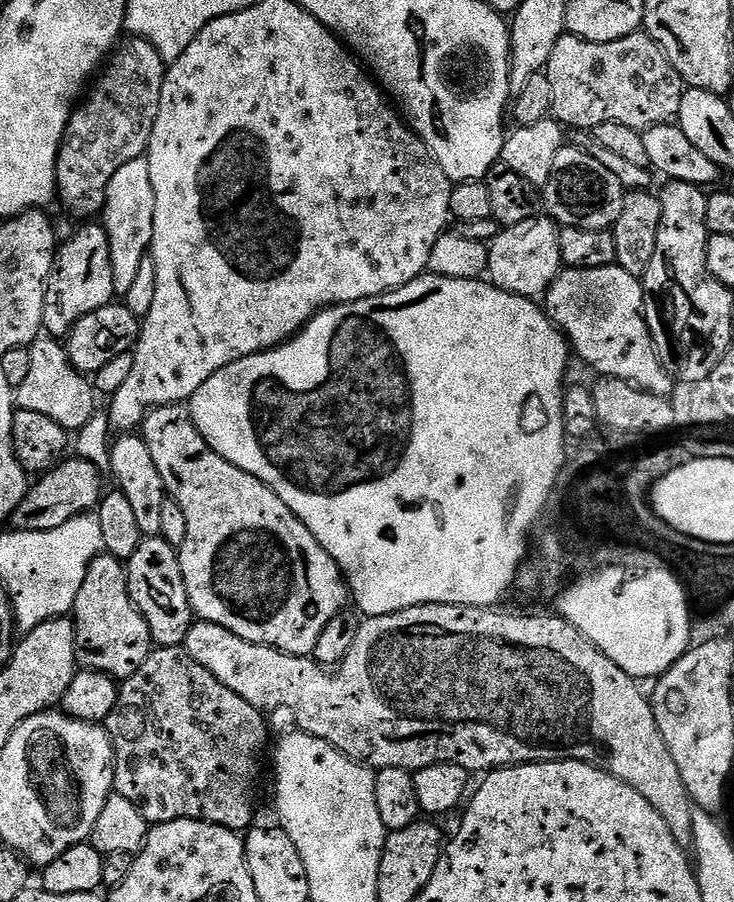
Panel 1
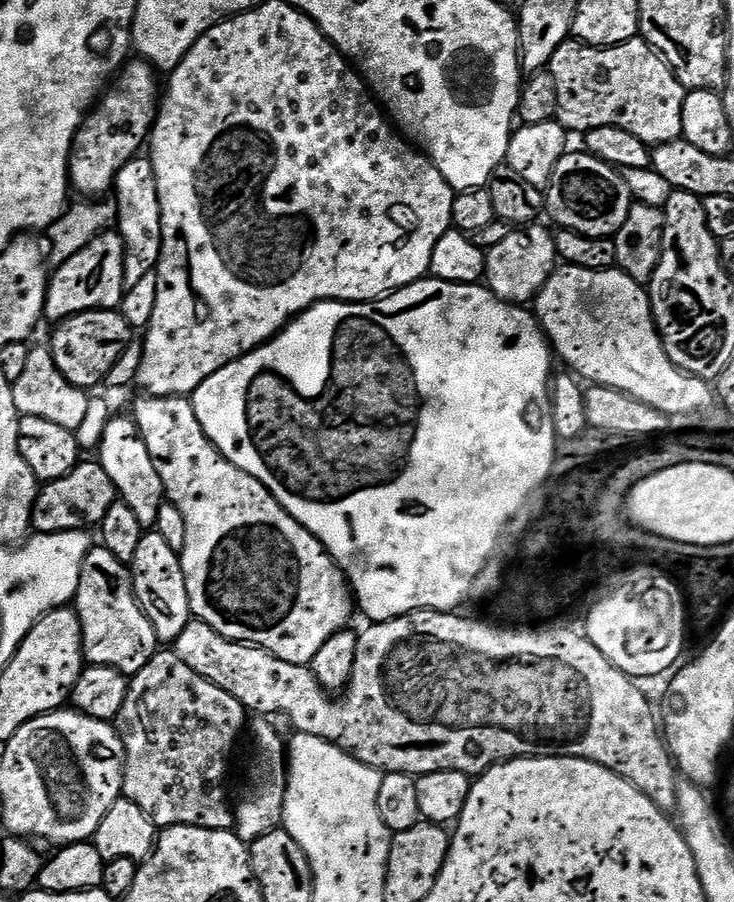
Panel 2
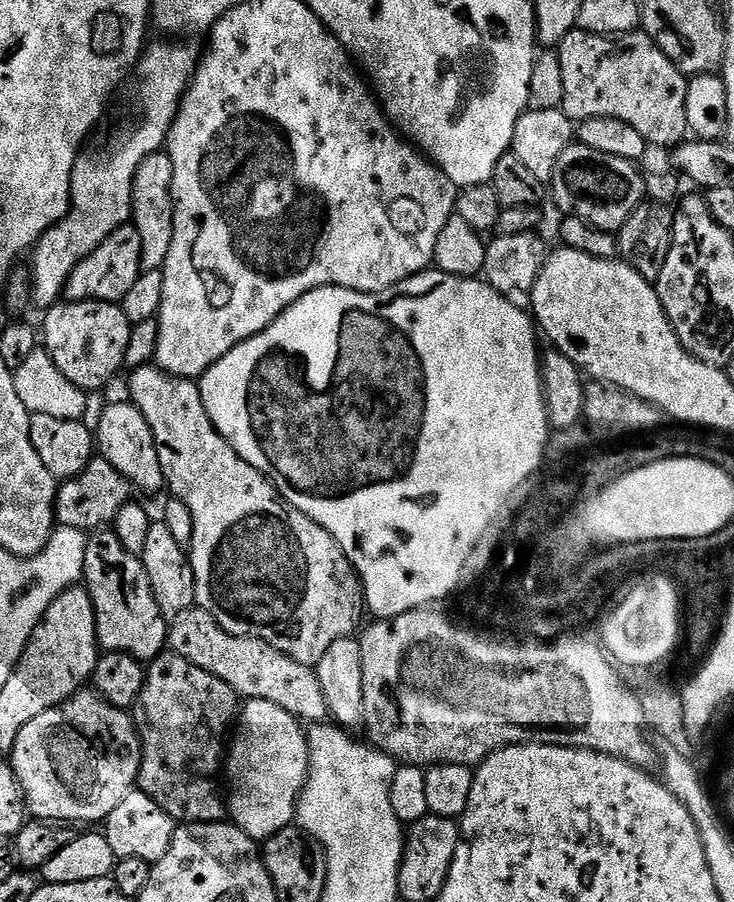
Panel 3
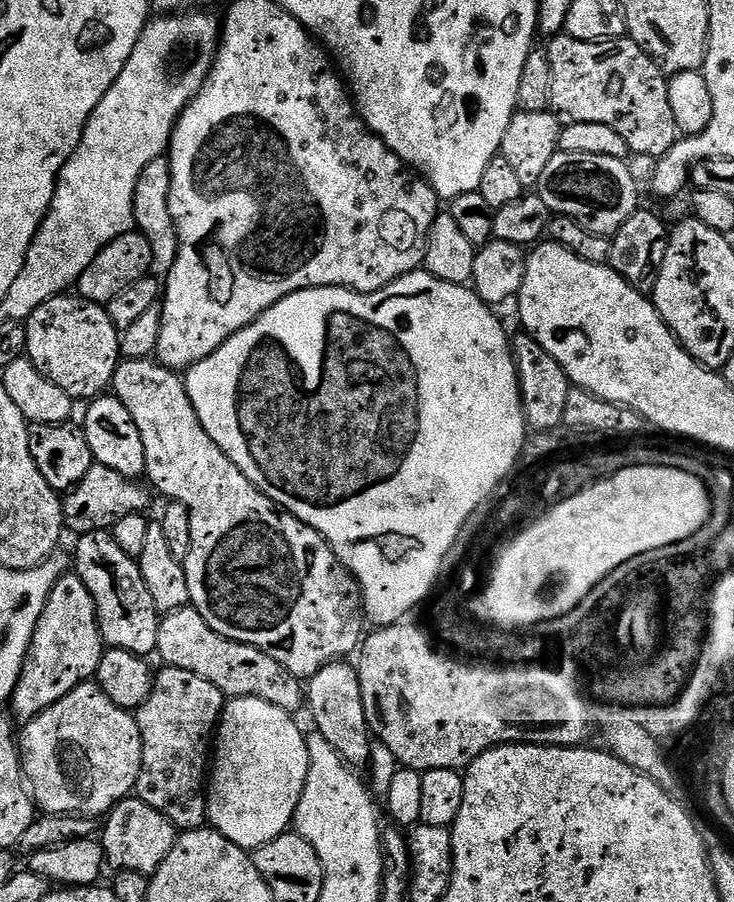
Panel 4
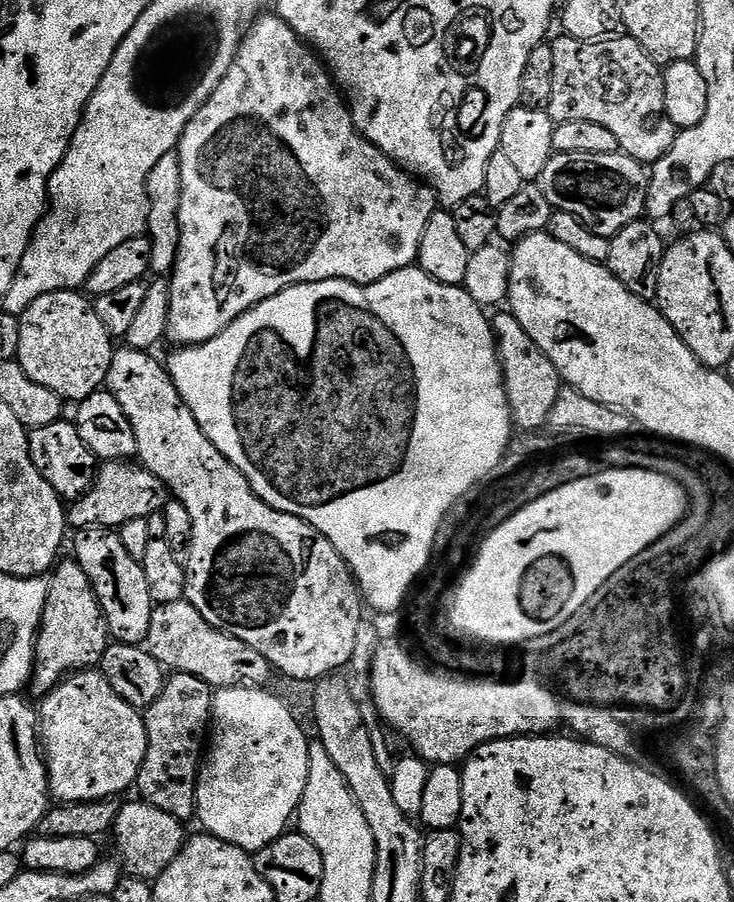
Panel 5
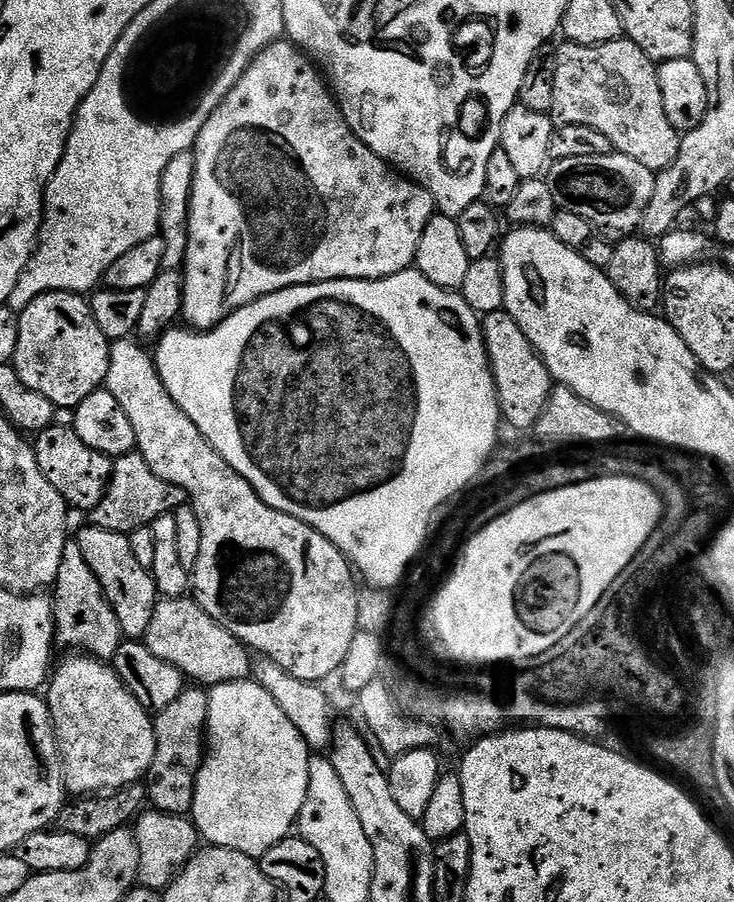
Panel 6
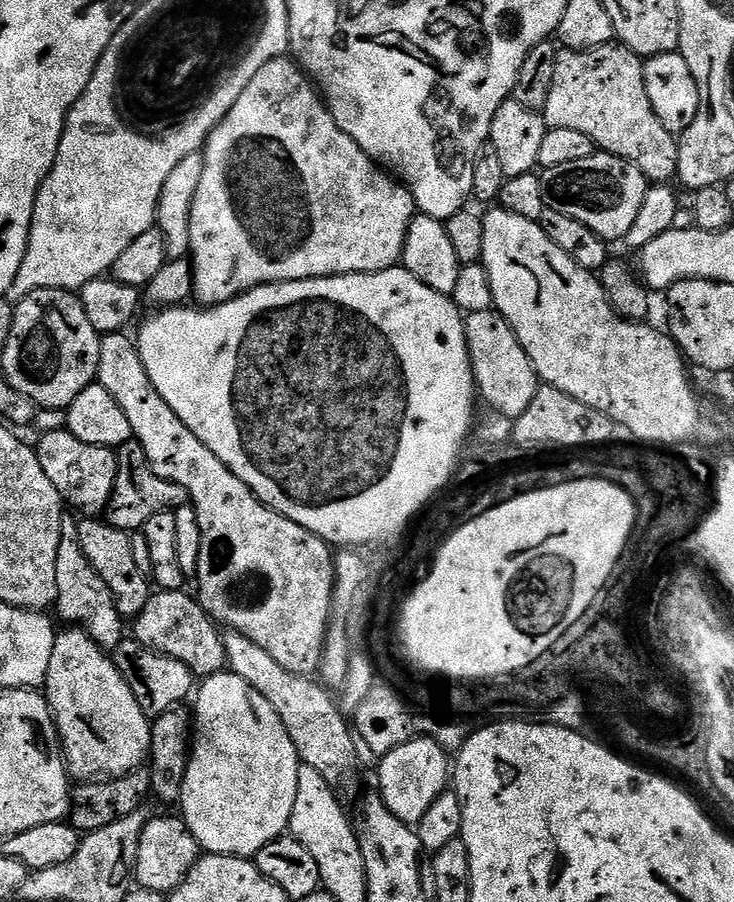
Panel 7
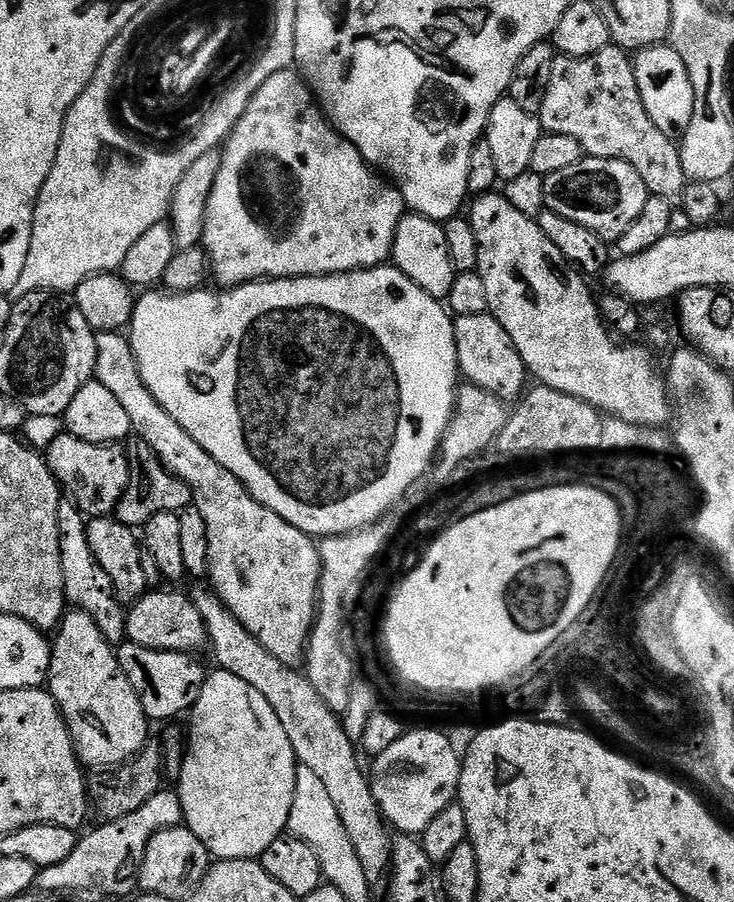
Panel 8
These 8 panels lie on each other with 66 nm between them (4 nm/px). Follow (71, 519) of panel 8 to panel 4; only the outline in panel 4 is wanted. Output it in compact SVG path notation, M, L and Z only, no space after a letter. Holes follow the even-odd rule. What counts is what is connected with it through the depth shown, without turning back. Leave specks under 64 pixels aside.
M75 574L61 576L54 590L50 590L42 618L38 618L38 626L34 626L34 638L28 647L22 674L10 701L11 715L20 722L33 720L54 706L54 702L66 698L70 690L89 683L95 677L105 651L94 598L90 598L86 582Z

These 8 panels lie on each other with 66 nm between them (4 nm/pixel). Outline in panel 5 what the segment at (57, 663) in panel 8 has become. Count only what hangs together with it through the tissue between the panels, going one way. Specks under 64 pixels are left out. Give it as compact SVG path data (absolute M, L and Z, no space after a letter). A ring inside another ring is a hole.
M85 670L69 676L50 695L43 697L41 704L44 705L38 708L38 727L48 766L48 790L53 801L77 804L111 800L135 785L148 749L144 717L114 692L100 670Z

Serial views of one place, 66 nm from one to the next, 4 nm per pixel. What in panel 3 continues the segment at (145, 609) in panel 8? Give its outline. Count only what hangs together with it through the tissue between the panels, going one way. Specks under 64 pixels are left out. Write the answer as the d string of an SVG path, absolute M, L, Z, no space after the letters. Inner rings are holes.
M198 607L189 608L171 621L166 644L175 655L186 658L186 662L229 684L237 697L277 704L304 722L325 719L324 699L309 665L294 662L289 656L275 652L268 644L228 635L216 625L210 614Z

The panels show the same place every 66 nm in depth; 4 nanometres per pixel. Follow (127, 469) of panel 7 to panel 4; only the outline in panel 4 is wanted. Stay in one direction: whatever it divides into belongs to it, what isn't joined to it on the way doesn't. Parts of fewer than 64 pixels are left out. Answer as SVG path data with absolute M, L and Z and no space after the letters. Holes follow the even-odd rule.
M93 463L92 468L86 470L86 478L82 478L82 482L63 493L65 529L69 533L72 531L85 536L91 532L115 529L114 526L119 520L124 520L135 512L146 511L152 504L153 493L147 483L140 483L144 482L118 474L118 470L110 470L110 466Z

